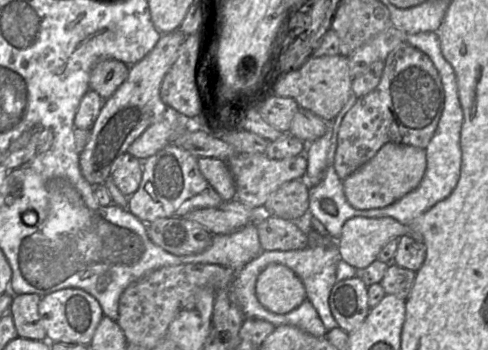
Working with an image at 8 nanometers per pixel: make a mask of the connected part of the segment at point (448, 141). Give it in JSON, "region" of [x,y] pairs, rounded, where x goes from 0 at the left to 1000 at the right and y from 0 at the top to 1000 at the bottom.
{"region":[[[865,91],[834,97],[834,123],[869,149],[891,186],[910,254],[910,309],[893,374],[873,429],[875,477],[861,529],[809,580],[775,597],[744,600],[746,617],[770,614],[768,623],[803,620],[828,643],[838,643],[848,626],[879,600],[898,577],[914,569],[932,540],[945,489],[943,386],[949,354],[949,314],[945,309],[932,206],[922,180],[910,166],[895,91]]]}

